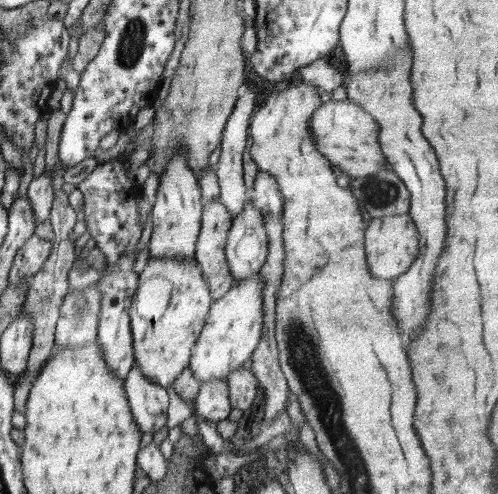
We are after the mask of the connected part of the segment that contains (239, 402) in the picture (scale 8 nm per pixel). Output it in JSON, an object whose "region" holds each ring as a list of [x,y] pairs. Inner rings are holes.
{"region":[[[240,368],[227,375],[225,381],[229,387],[229,402],[231,409],[238,409],[243,412],[250,410],[256,398],[258,382],[252,370]]]}

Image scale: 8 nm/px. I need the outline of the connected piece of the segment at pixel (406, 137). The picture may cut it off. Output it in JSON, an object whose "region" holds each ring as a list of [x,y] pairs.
{"region":[[[412,46],[410,50],[394,64],[380,72],[362,72],[347,79],[348,98],[360,104],[362,108],[380,125],[378,142],[387,165],[410,191],[410,216],[420,232],[420,253],[410,265],[410,269],[392,280],[392,314],[398,322],[400,333],[406,342],[405,350],[418,333],[424,328],[430,316],[430,300],[434,292],[434,268],[446,246],[446,185],[440,170],[434,149],[421,134],[423,118],[416,110],[413,101],[413,88],[410,82],[412,70]]]}

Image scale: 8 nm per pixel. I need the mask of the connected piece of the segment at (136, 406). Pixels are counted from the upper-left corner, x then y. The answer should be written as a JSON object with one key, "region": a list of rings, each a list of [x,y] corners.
{"region":[[[132,366],[124,383],[126,399],[130,406],[131,416],[138,430],[143,434],[154,434],[167,424],[169,410],[168,391],[149,382]]]}

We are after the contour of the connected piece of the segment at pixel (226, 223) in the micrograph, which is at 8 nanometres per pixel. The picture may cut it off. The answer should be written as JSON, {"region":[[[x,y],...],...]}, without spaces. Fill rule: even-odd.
{"region":[[[220,196],[204,202],[202,206],[202,222],[200,222],[200,234],[196,242],[196,260],[200,264],[202,276],[206,280],[213,302],[216,302],[233,286],[234,278],[230,274],[229,264],[225,255],[225,246],[228,240],[228,233],[231,229],[232,216],[224,208]]]}

